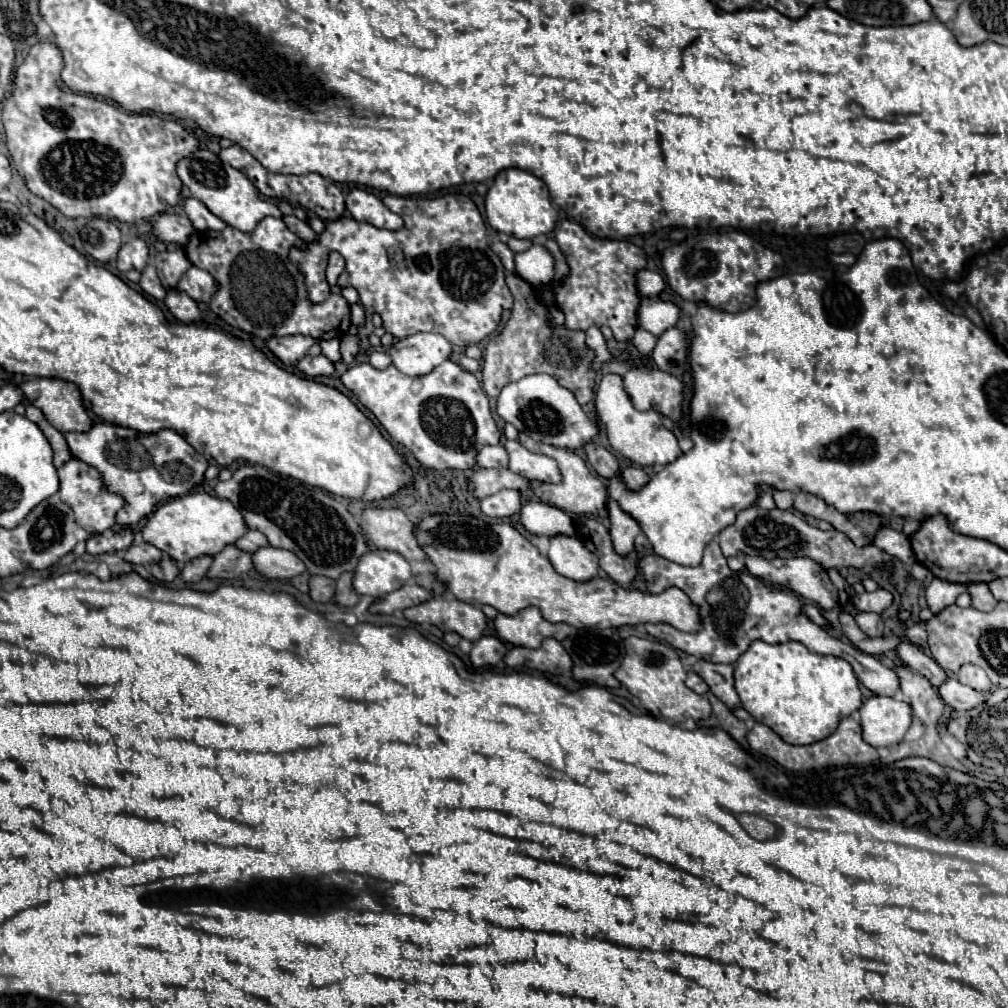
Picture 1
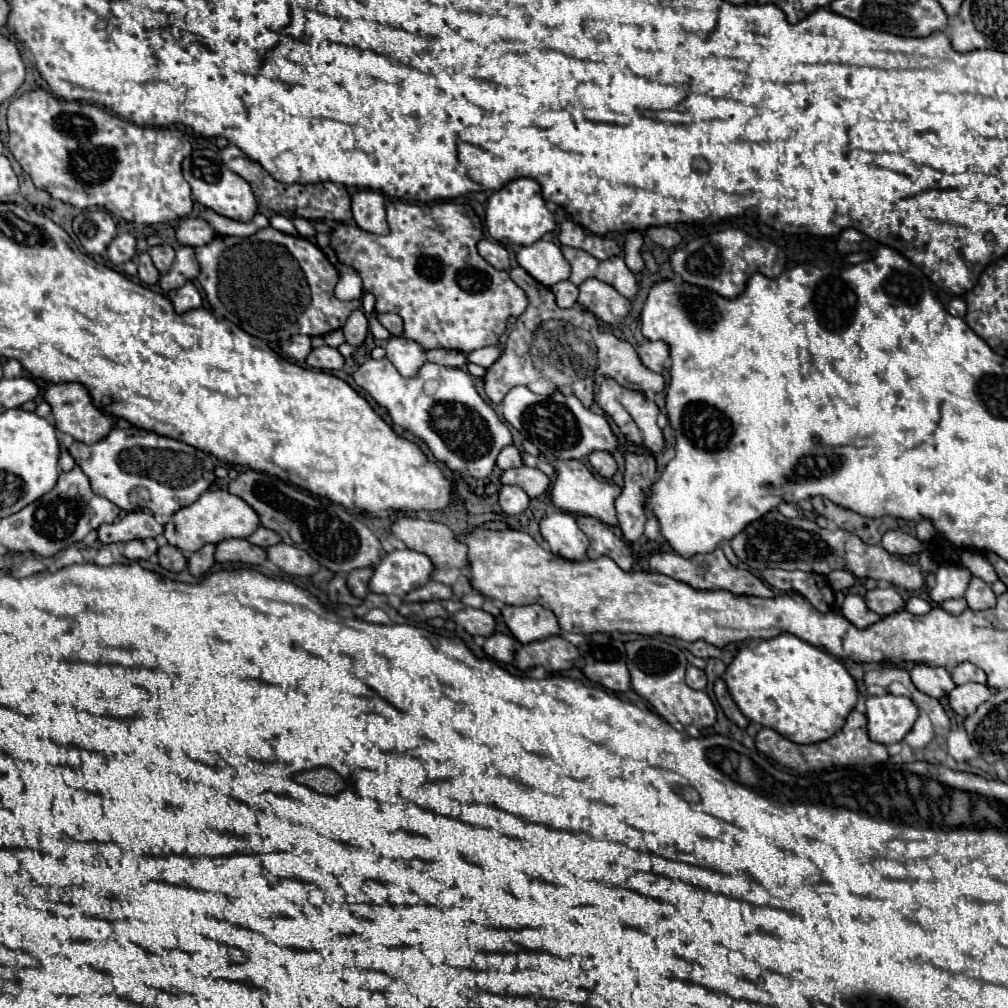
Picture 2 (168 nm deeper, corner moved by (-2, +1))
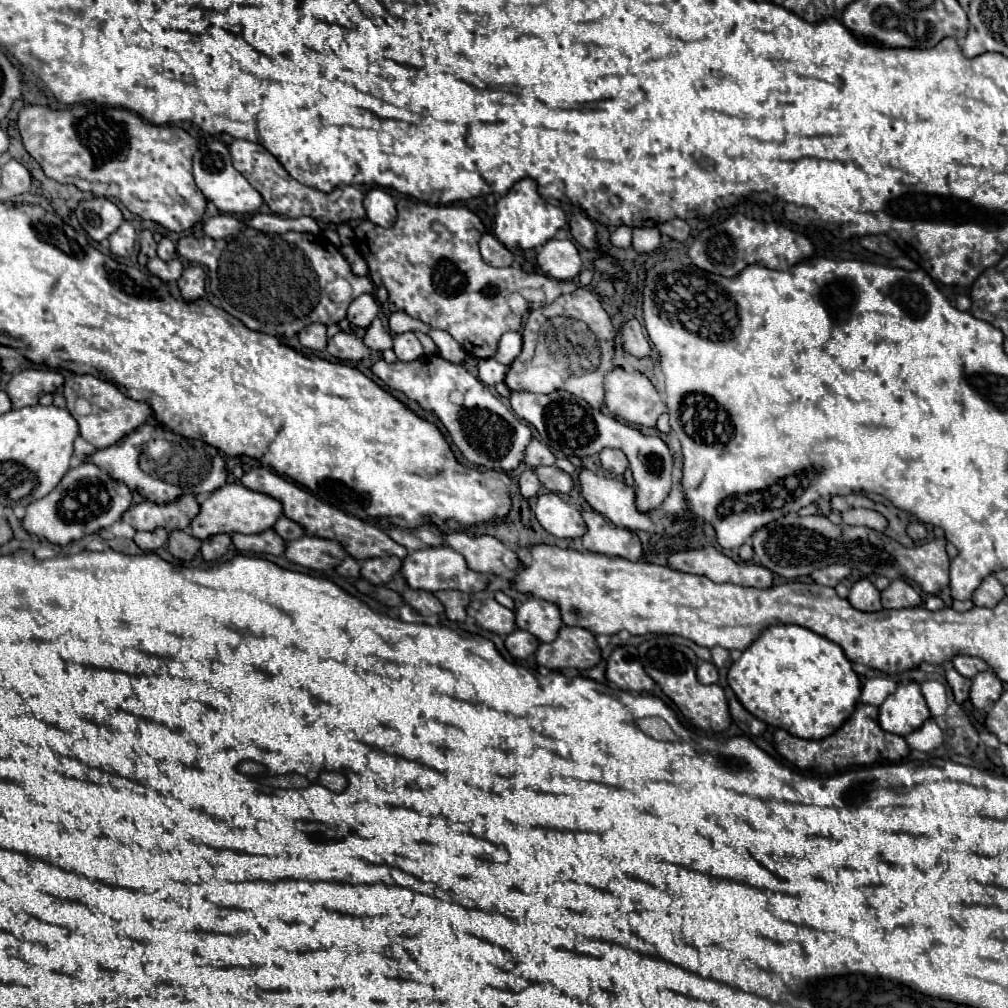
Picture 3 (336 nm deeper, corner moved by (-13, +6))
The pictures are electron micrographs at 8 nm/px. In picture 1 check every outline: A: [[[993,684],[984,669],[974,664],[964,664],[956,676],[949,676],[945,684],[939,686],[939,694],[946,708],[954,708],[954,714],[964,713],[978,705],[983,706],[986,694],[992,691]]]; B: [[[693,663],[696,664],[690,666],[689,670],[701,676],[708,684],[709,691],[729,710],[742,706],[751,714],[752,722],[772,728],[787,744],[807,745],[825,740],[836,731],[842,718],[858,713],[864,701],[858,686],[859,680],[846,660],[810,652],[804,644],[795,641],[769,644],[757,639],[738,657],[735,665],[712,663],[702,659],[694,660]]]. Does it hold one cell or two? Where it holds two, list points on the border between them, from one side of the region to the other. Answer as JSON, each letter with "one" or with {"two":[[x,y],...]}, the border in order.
{"A":{"two":[[956,676],[962,683],[985,694]]},"B":{"two":[[733,665],[733,687],[741,705]]}}

